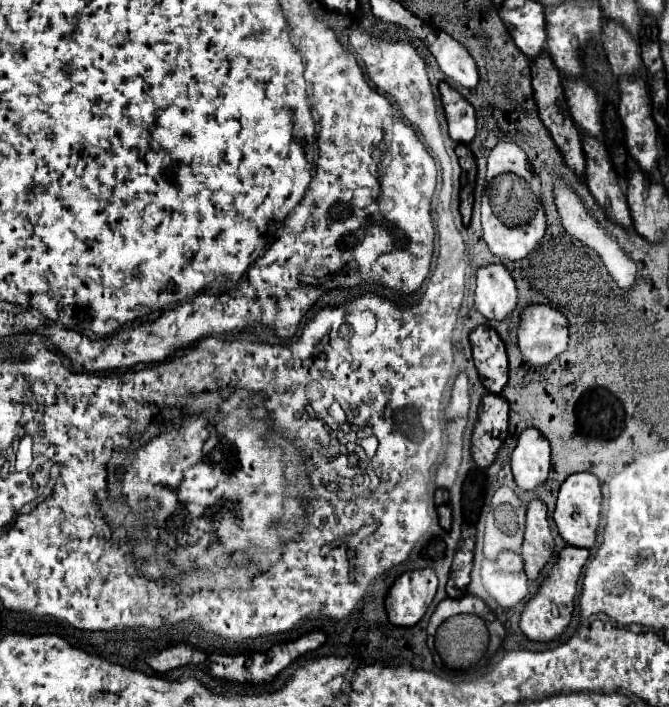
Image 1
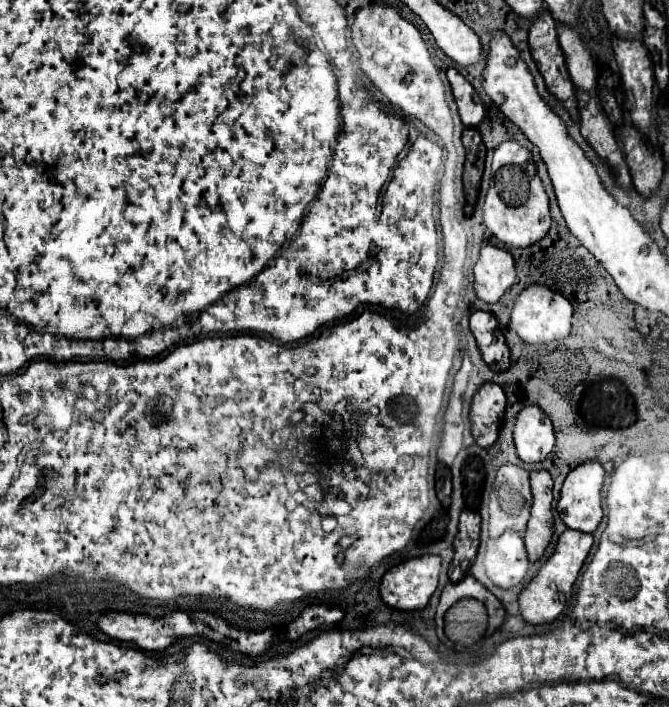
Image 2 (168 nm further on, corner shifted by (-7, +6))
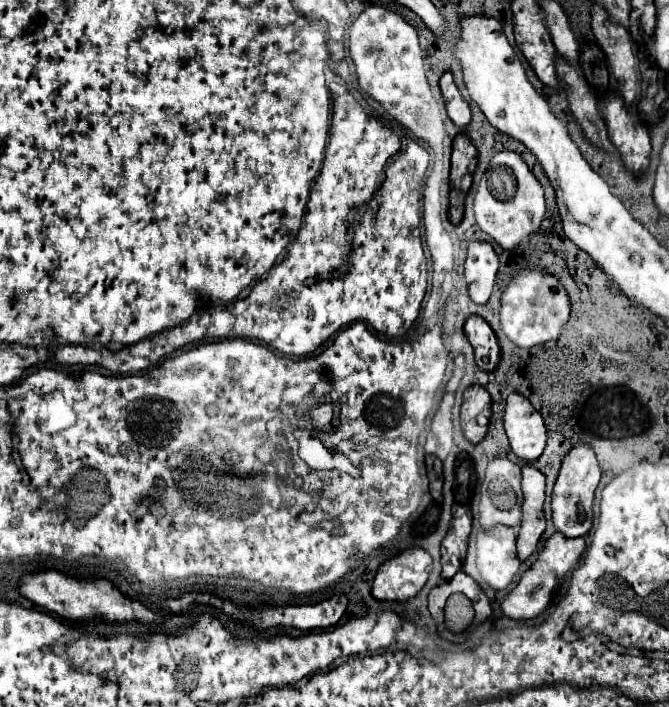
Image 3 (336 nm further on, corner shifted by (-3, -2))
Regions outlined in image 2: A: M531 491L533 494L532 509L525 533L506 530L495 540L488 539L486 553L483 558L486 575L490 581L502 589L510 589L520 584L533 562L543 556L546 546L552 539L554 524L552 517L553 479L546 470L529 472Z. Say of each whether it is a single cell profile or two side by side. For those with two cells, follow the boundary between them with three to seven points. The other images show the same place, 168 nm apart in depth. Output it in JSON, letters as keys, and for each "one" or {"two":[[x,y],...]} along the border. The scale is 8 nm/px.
{"A":{"two":[[523,533],[523,544],[527,558],[531,562]]}}

